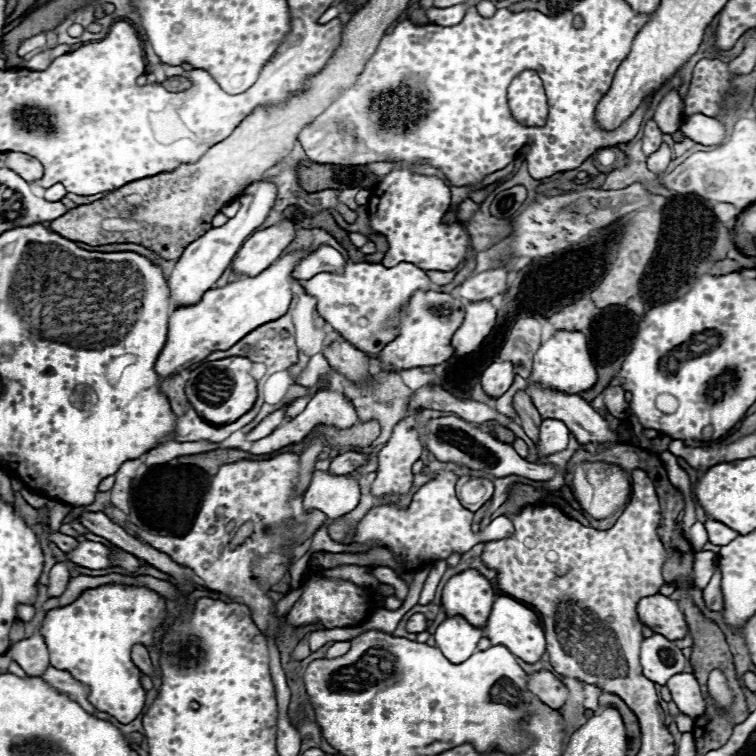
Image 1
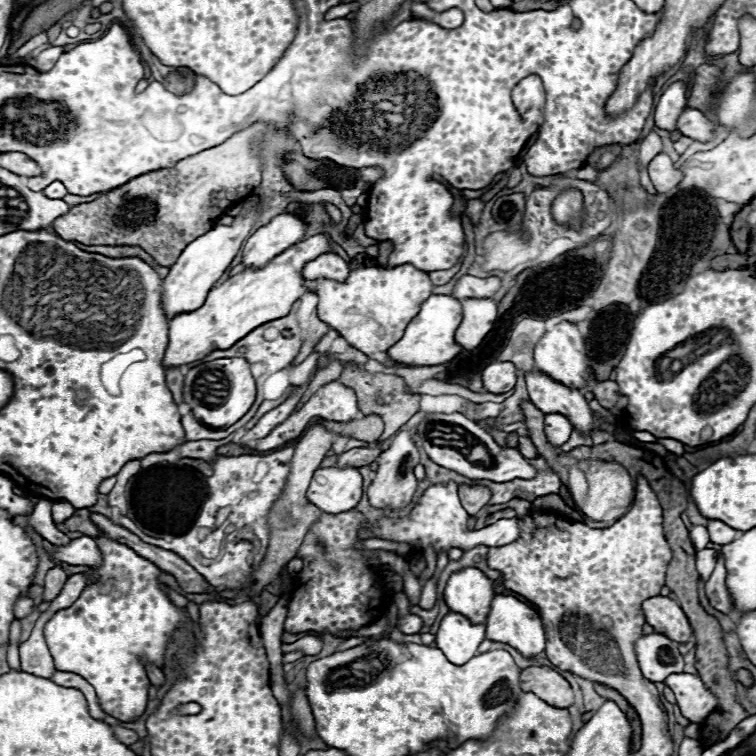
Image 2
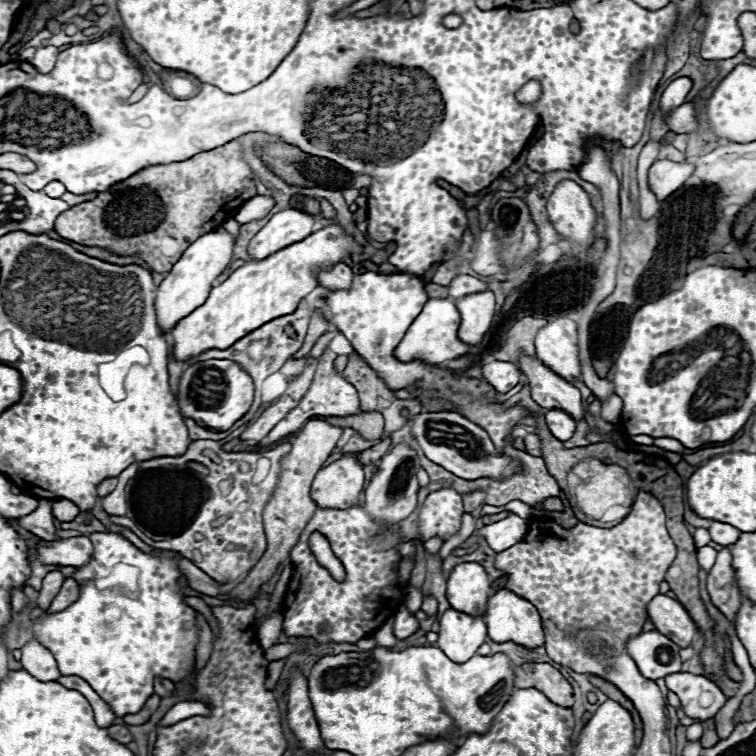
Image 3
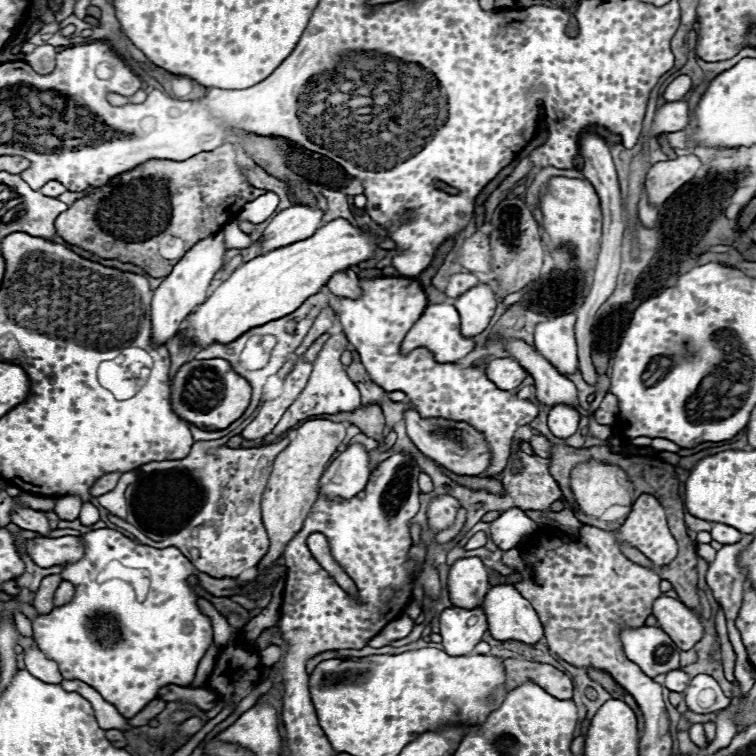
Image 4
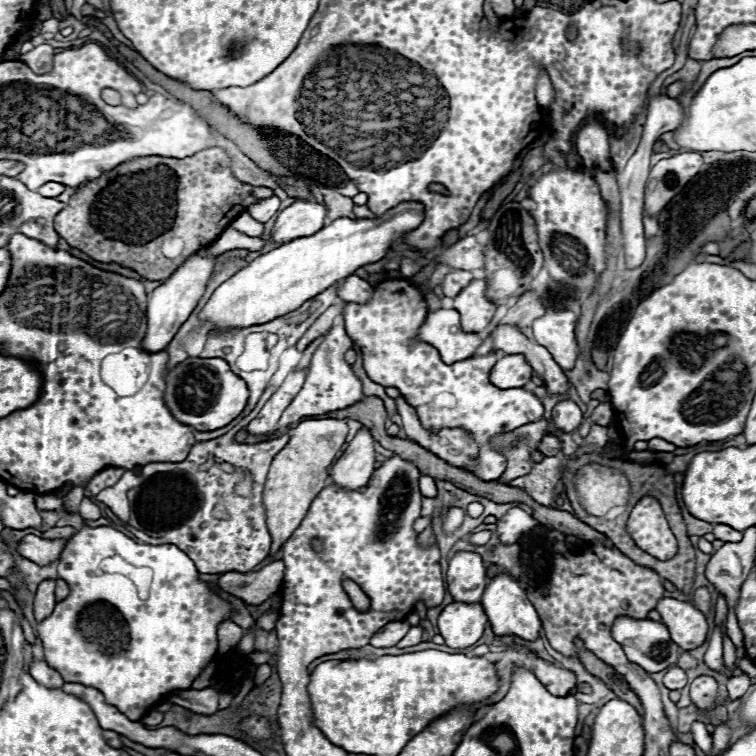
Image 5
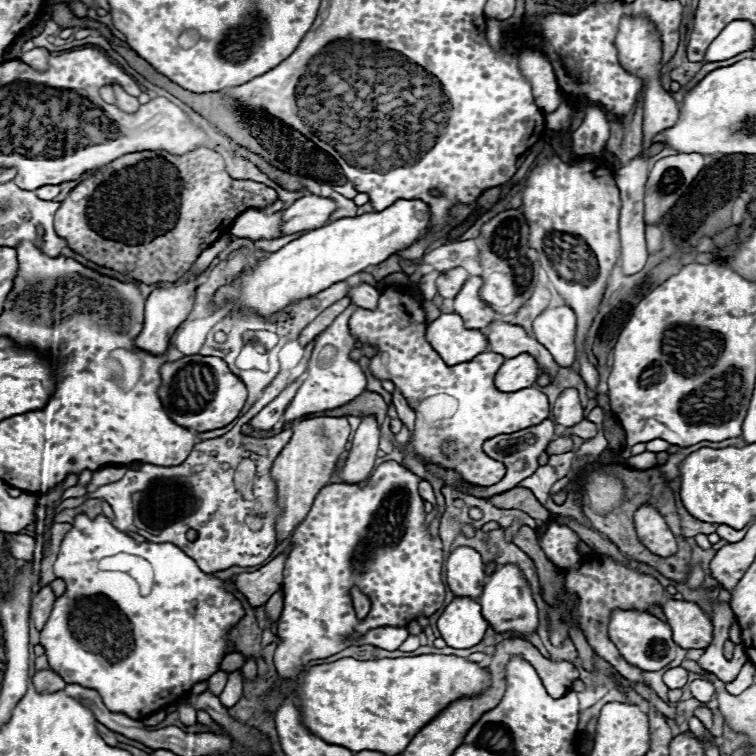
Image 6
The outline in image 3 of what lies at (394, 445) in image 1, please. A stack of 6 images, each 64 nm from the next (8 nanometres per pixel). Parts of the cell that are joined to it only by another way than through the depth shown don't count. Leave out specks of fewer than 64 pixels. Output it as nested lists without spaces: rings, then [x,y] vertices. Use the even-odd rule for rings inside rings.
[[[400,444],[380,458],[378,472],[366,488],[364,506],[352,504],[344,510],[316,508],[308,526],[300,534],[298,544],[288,556],[292,578],[282,604],[282,626],[286,636],[304,638],[312,644],[356,644],[396,614],[406,596],[406,588],[398,584],[398,564],[402,556],[396,546],[406,542],[400,522],[408,518],[418,504],[418,468],[420,462],[416,452]],[[312,532],[322,532],[328,538],[332,552],[346,568],[346,582],[336,582],[328,570],[312,558],[312,552],[308,550],[308,536]]]

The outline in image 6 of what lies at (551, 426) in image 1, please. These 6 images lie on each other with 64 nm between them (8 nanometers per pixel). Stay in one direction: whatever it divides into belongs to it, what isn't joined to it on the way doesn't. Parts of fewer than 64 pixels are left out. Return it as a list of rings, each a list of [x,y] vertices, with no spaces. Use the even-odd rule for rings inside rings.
[[[566,388],[562,390],[562,394],[558,396],[558,400],[554,402],[554,422],[560,426],[576,426],[582,418],[584,418],[584,410],[578,398],[578,390],[576,388]]]

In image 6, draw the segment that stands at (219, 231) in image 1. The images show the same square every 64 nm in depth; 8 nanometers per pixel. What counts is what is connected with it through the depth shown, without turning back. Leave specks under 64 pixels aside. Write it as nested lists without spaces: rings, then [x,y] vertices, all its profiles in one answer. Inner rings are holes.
[[[182,276],[182,278],[176,280],[170,288],[158,288],[158,290],[154,290],[154,292],[146,298],[144,328],[142,328],[142,332],[138,334],[138,338],[134,340],[134,346],[136,346],[136,348],[140,348],[140,350],[144,350],[144,352],[148,352],[148,354],[160,354],[160,356],[168,350],[168,344],[170,344],[172,334],[174,334],[176,328],[188,318],[188,312],[190,312],[190,308],[192,308],[192,298],[194,298],[194,290],[196,290],[196,280],[198,280],[198,278],[200,278],[200,276],[196,276],[196,278],[186,278],[186,276]]]

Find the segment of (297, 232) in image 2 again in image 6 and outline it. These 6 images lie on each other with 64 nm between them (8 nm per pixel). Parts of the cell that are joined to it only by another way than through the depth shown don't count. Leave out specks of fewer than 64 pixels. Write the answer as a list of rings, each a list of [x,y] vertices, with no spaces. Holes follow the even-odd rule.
[[[308,194],[300,200],[296,200],[292,206],[284,210],[284,234],[314,230],[326,224],[330,214],[336,210],[336,202],[332,198],[324,198],[318,194]]]

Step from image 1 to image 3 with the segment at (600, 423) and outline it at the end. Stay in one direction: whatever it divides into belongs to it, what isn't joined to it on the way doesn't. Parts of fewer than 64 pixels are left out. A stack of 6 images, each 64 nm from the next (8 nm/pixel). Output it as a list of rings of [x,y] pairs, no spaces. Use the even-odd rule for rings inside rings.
[[[520,354],[518,366],[528,376],[532,398],[542,408],[564,410],[572,414],[576,420],[582,420],[586,416],[582,408],[580,390],[574,384],[560,378],[558,374],[554,374],[552,370],[548,370],[548,366],[544,366],[536,356]]]

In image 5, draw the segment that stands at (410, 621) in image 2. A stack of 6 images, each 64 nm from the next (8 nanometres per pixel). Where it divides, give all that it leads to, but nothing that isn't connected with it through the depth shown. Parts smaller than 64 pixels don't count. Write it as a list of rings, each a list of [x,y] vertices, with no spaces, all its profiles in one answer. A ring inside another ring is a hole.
[[[406,620],[404,622],[390,622],[388,626],[380,628],[370,638],[370,644],[376,646],[376,648],[392,648],[392,646],[396,646],[406,636],[408,630],[410,630],[410,624]]]

